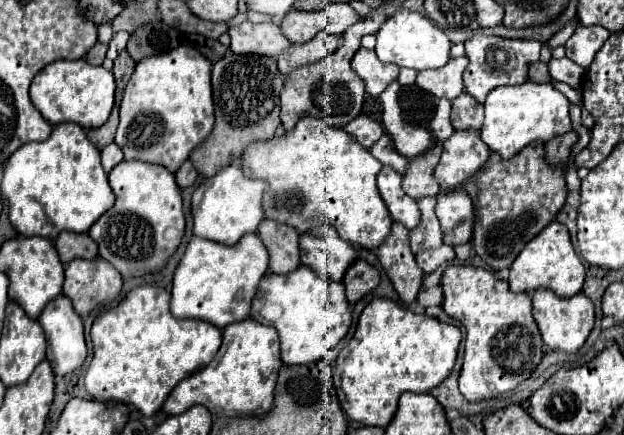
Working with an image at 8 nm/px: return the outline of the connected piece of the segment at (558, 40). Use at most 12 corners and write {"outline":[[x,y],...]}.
{"outline":[[569,22],[561,32],[547,42],[547,48],[553,50],[563,46],[565,40],[573,34],[575,26]]}

